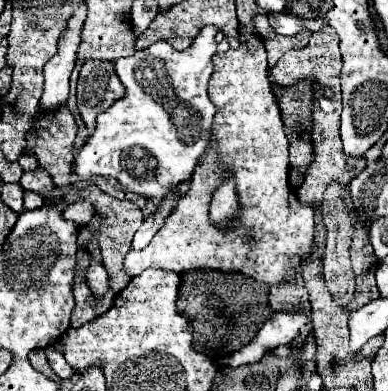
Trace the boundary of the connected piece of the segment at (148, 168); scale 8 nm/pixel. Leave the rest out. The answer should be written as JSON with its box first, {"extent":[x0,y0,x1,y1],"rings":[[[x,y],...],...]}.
{"extent":[73,25,230,201],"rings":[[[209,25],[201,29],[201,33],[193,39],[191,47],[185,51],[175,51],[169,43],[157,41],[143,51],[135,51],[135,55],[131,57],[117,59],[115,69],[127,91],[107,111],[97,115],[97,127],[89,135],[81,151],[75,155],[73,171],[77,175],[91,175],[91,177],[111,175],[119,183],[123,183],[129,191],[153,197],[157,201],[171,191],[177,189],[185,191],[189,187],[193,169],[199,157],[205,153],[211,139],[211,123],[215,115],[215,105],[207,97],[207,83],[213,73],[211,57],[217,51],[230,49],[227,37],[217,45],[215,35],[217,29]]]}

